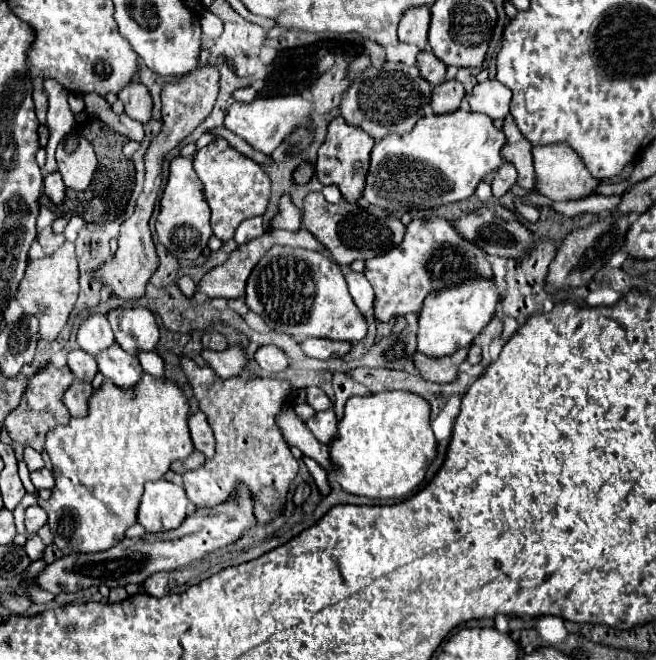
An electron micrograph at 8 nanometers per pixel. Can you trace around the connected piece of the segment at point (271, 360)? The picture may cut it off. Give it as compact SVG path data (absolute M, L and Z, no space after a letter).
M260 346L256 350L256 354L254 354L254 360L258 362L258 366L262 370L272 372L272 374L276 374L276 372L280 372L280 370L284 370L288 366L286 354L276 346Z

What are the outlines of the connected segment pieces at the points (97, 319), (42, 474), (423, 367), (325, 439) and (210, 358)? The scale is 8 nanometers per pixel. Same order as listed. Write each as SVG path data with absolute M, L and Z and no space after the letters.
M90 314L80 324L76 338L78 338L78 346L92 356L114 344L114 334L104 314Z
M48 468L30 472L30 480L32 480L32 484L36 486L36 490L42 490L42 488L52 490L52 488L54 488L54 476L52 476L52 472L50 472Z
M470 344L456 350L452 356L444 356L444 358L428 358L416 352L414 366L424 378L430 378L432 382L442 382L442 384L454 382L458 378L458 368L466 360L468 352L470 352Z
M324 410L324 412L316 412L308 422L306 428L314 434L314 438L318 438L318 442L322 444L330 444L334 440L334 434L338 434L338 420L334 410Z
M238 346L228 348L224 352L204 350L202 356L208 362L208 366L214 368L216 374L222 376L222 378L230 378L230 376L234 376L234 374L238 374L238 372L242 372L246 368L246 354Z

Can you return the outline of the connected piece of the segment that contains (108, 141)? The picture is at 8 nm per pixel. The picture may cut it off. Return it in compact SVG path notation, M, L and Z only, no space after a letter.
M90 118L86 122L80 124L80 132L82 136L86 136L90 140L90 144L96 150L98 156L98 168L94 172L94 178L90 182L90 186L84 192L74 192L66 188L66 200L62 202L62 210L72 210L84 216L86 222L104 222L104 220L114 220L116 216L120 216L130 200L132 188L134 188L134 162L128 160L122 154L122 146L128 142L126 136L116 134L114 130L110 130L102 120L98 118Z

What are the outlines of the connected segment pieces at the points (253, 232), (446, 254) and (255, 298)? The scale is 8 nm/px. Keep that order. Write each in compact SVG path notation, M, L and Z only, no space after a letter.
M254 216L246 222L242 222L242 226L238 226L238 230L234 234L234 240L236 240L236 244L246 244L246 242L258 238L262 234L262 230L264 230L262 216Z
M434 218L430 222L412 220L406 226L404 242L384 256L366 260L364 268L364 276L376 294L374 316L382 322L388 322L392 316L418 312L422 308L424 296L428 296L432 288L446 288L478 274L492 276L490 262L482 256L478 246L470 246L470 242L462 240L452 228L452 222L446 218Z
M272 246L246 282L246 306L272 330L294 338L318 336L356 344L366 336L366 318L352 302L340 266L320 252Z

